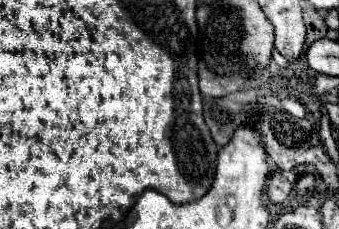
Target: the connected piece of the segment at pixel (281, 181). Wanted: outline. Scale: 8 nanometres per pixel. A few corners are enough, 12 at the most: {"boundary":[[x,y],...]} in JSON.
{"boundary":[[304,165],[270,175],[266,195],[272,203],[284,203],[292,185],[306,173]]}

